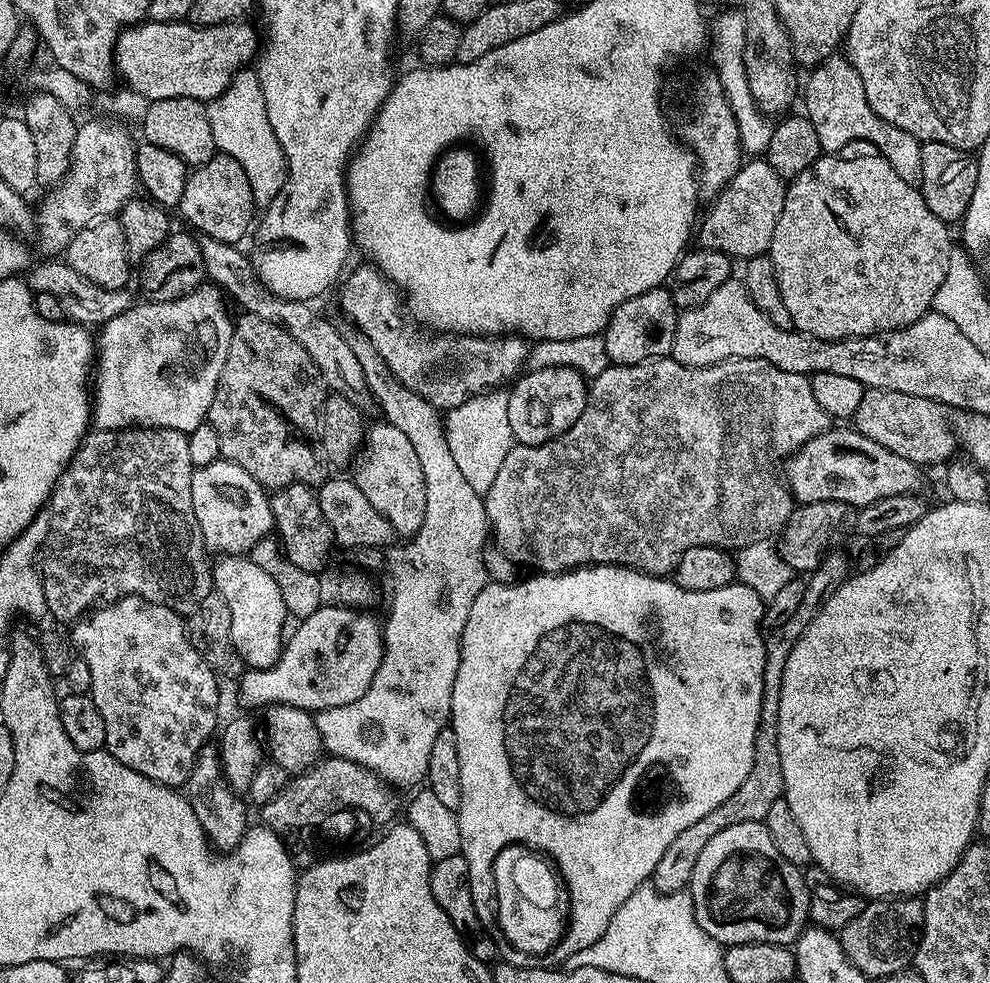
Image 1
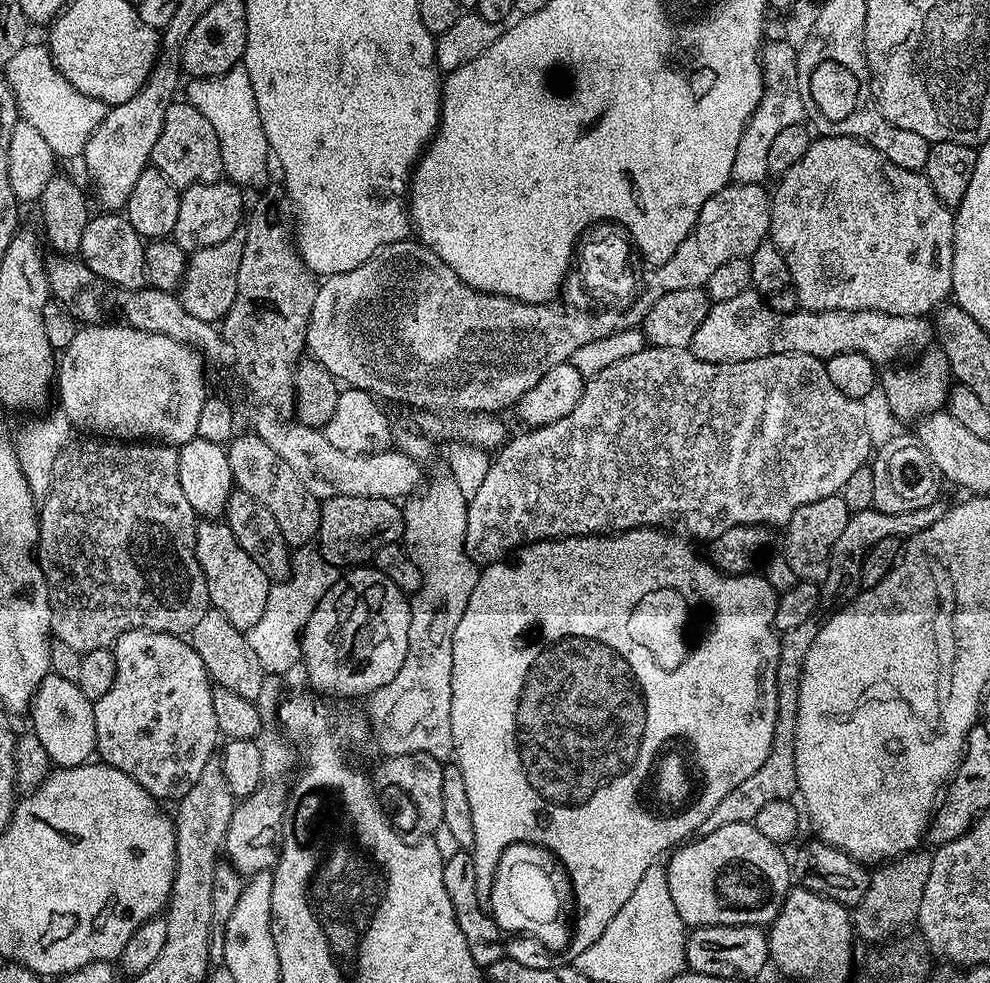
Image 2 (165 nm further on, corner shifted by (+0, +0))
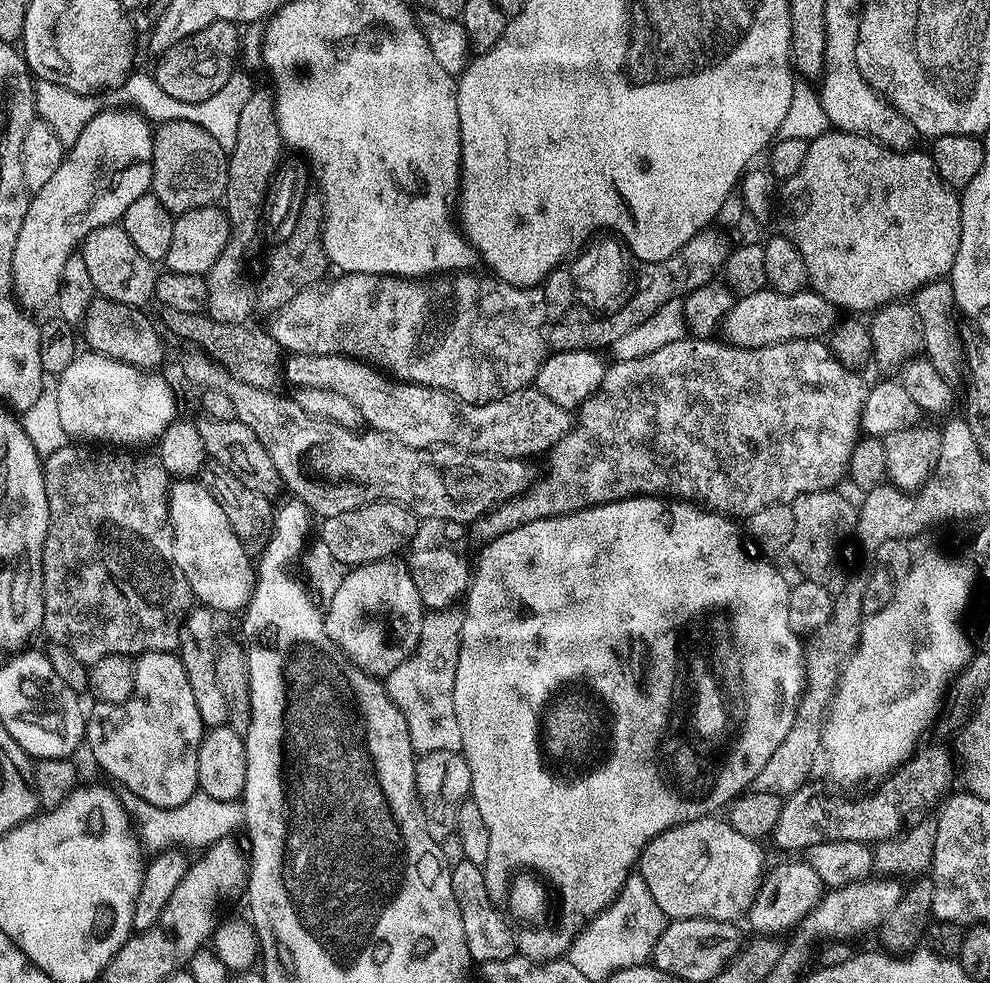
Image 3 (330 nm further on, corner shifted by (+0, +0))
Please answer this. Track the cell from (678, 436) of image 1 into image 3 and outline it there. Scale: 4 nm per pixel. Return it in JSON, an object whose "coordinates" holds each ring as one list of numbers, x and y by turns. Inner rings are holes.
{"coordinates":[[683,338,662,346,652,354,643,355,642,358,609,363,605,367,598,390,590,394,590,398,586,398,575,413,572,428,552,447,552,451,547,453,548,469,545,470,544,477,536,485,532,484,523,494,504,500,501,504,495,505,491,511,477,516,471,525,472,532,480,542,487,542,526,522,534,522,547,516,564,516,568,512,609,504,615,500,625,500,631,496,679,498,705,510,718,512,722,516,746,518,771,504,791,504,794,498,798,498,798,494,835,489,836,483,840,479,842,481,845,479,848,459,856,441,862,436,861,420,869,385,864,384,860,376,863,375,859,371,842,366,842,362,838,362,838,358,832,356,831,347,820,338,785,340,765,348,736,348,716,338]]}

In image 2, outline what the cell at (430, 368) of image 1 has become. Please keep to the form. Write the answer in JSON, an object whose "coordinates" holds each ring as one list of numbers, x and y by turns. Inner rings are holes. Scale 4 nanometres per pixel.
{"coordinates":[[732,182,729,183,727,188,718,190,718,194,714,194,714,198,710,198,706,202,706,206,702,206,695,228,684,239,682,246,678,246,678,250,674,250,674,258,670,258,670,262,665,264,655,265,648,272,648,277,646,278,647,289,644,291,644,296,641,296,641,304,636,304,634,312,628,315,605,316,600,312,593,312,591,310,579,312,576,308,559,308,559,303,556,302,527,304,509,296,479,292,476,288,471,288,466,282,462,282,458,278,458,274,454,274,454,270,450,270,448,263,442,258,438,258,436,252,427,248,425,244,421,244,419,239,409,238,399,240,393,244,387,244,384,248,376,251,369,260,362,262,362,266,358,266,354,270,346,270,346,274,334,274,327,277,317,287,316,297,314,298,314,310,308,319,307,351,310,353,311,359,318,361,322,366,326,366,328,373,336,377,341,385,350,388,361,388,363,392,368,392,384,402,393,400,396,404,409,404,412,410,427,410,430,412,503,413,503,408,509,407,508,409,511,409,519,404,522,394,526,394,526,390,530,390,530,386,537,384,538,378,542,378,542,374,546,374,546,370,550,370,559,364,569,363,574,350,578,347,585,345,586,342,595,342,608,335,608,333,635,329,637,326,643,325,644,316,654,306,654,302,658,302,658,298,662,298,662,294,670,294,674,290,686,290,687,288,704,288,708,283,710,274,714,274,714,270,718,270,718,266,722,266,722,262,730,262,730,258,751,257,752,252,758,250,758,246,765,243,770,236,768,227,770,226,772,201,769,189,766,190,764,188,766,187,763,183,739,184]]}

